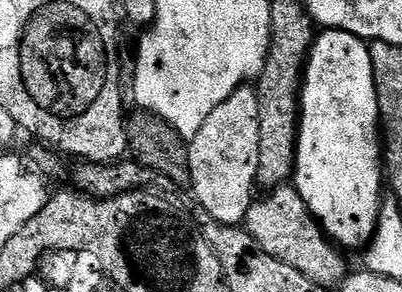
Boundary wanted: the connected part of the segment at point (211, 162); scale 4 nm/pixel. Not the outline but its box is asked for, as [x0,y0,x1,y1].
[187,87,261,225]

